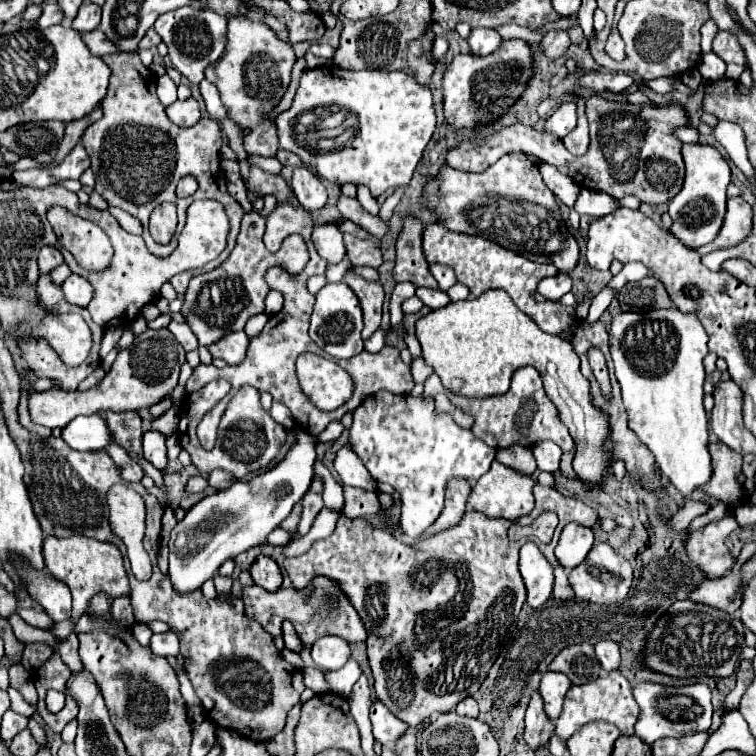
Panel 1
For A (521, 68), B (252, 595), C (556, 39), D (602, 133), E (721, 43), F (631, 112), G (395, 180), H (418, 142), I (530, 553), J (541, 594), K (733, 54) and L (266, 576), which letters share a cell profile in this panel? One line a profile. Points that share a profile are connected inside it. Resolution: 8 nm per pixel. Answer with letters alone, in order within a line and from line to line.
A
B
C
D F
E K
G H
I J
L

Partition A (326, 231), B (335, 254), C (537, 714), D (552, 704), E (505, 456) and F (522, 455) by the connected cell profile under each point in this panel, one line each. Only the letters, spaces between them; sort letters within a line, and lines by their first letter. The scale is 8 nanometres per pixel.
A B
C
D
E F

